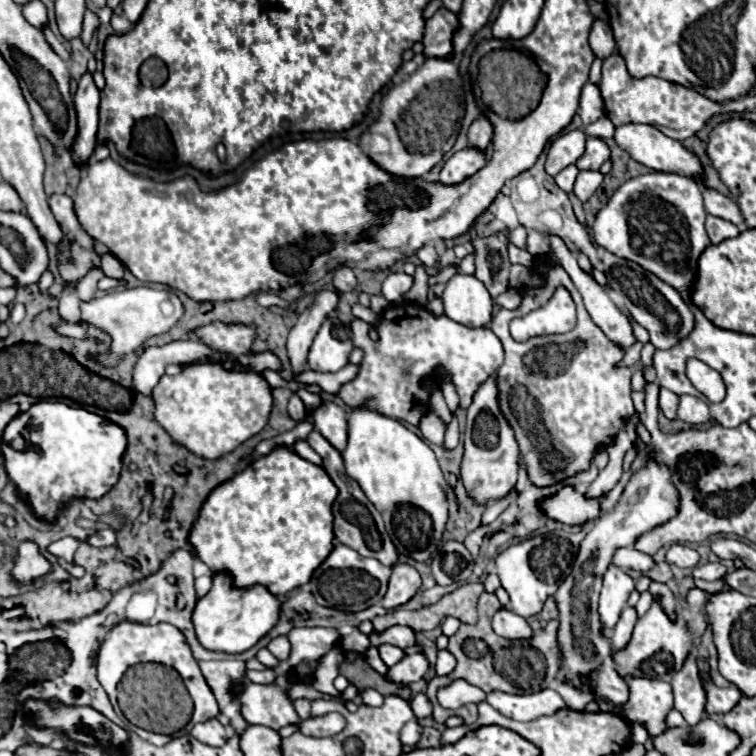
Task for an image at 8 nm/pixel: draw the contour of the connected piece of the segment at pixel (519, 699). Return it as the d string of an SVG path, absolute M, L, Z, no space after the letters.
M542 689L530 695L508 695L502 691L492 691L492 707L506 717L516 721L534 721L542 715L552 715L564 709L564 699L554 689Z

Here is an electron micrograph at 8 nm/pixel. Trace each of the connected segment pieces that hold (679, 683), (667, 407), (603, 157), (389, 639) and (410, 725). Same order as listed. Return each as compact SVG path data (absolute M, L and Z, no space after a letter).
M694 653L686 657L682 669L674 675L672 689L674 689L674 709L682 713L688 725L696 725L704 715L706 693L698 677L698 665Z
M660 389L660 409L666 415L666 419L676 419L676 409L678 409L680 397L668 389Z
M588 137L588 141L586 141L586 151L584 151L584 155L576 161L576 167L578 167L578 169L598 171L600 165L602 165L604 161L608 161L608 157L610 157L608 145L606 145L602 139Z
M392 625L392 627L384 629L384 631L372 631L370 643L374 647L378 647L382 643L390 643L390 645L396 645L400 649L408 649L408 647L416 645L416 639L414 639L414 631L410 627Z
M412 719L412 721L408 721L408 723L402 727L400 739L402 739L402 743L404 743L404 745L414 747L414 745L418 743L420 735L422 735L422 727L418 725L418 721L416 721L416 719Z

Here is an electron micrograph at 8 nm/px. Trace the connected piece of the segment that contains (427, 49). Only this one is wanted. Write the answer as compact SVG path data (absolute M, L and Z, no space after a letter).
M440 7L428 21L424 31L424 55L426 57L450 57L452 33L458 27L458 17Z

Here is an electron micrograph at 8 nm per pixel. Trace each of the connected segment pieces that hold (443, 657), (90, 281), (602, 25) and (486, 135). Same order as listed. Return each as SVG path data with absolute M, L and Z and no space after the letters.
M438 653L438 661L436 661L436 673L438 675L448 675L454 669L454 659L448 653Z
M92 269L78 285L76 285L76 293L80 297L80 301L92 301L94 293L96 293L96 283L98 279L104 277L104 273L100 269Z
M600 19L594 21L592 31L590 31L590 47L598 59L606 59L616 51L614 35L606 21L600 21Z
M480 115L468 129L470 147L486 149L486 145L492 141L492 133L494 133L494 127L492 127L490 119L486 115Z

